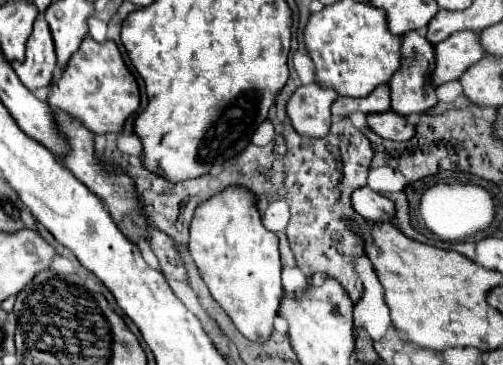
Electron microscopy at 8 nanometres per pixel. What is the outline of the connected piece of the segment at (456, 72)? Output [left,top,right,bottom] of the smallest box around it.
[432,31,484,87]

